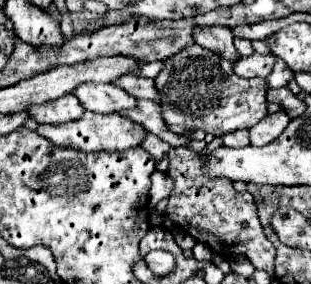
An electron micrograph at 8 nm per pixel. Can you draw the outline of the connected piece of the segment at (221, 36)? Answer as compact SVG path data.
M195 26L193 40L199 46L205 46L223 58L239 58L233 46L233 34L227 26Z

